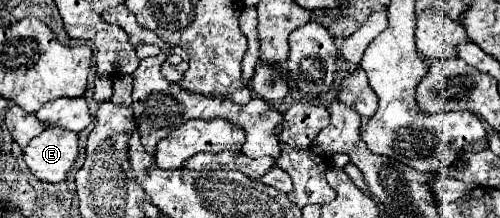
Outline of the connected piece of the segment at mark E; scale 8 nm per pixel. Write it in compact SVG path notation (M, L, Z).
M46 127L24 149L24 163L38 181L58 183L78 157L78 135L62 127Z

